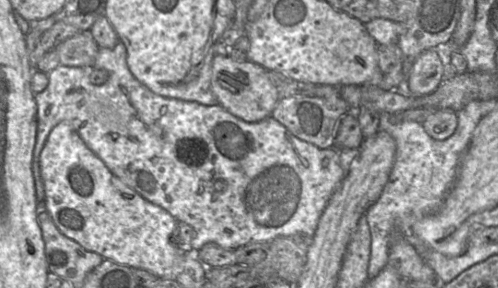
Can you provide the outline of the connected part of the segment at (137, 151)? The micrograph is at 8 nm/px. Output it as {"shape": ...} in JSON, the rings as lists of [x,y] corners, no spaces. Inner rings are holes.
{"shape":[[[120,40],[114,48],[99,48],[92,66],[59,65],[47,75],[48,86],[34,94],[37,134],[32,172],[37,202],[45,199],[40,154],[51,130],[60,122],[72,125],[86,146],[124,185],[148,202],[165,209],[177,221],[191,226],[194,251],[210,242],[234,250],[242,245],[292,235],[309,237],[311,243],[325,207],[347,174],[341,167],[338,150],[334,147],[320,149],[296,138],[272,116],[249,123],[220,105],[206,106],[154,94],[132,75],[127,65],[126,47]],[[94,69],[108,71],[106,83],[94,85],[90,82]]]}

